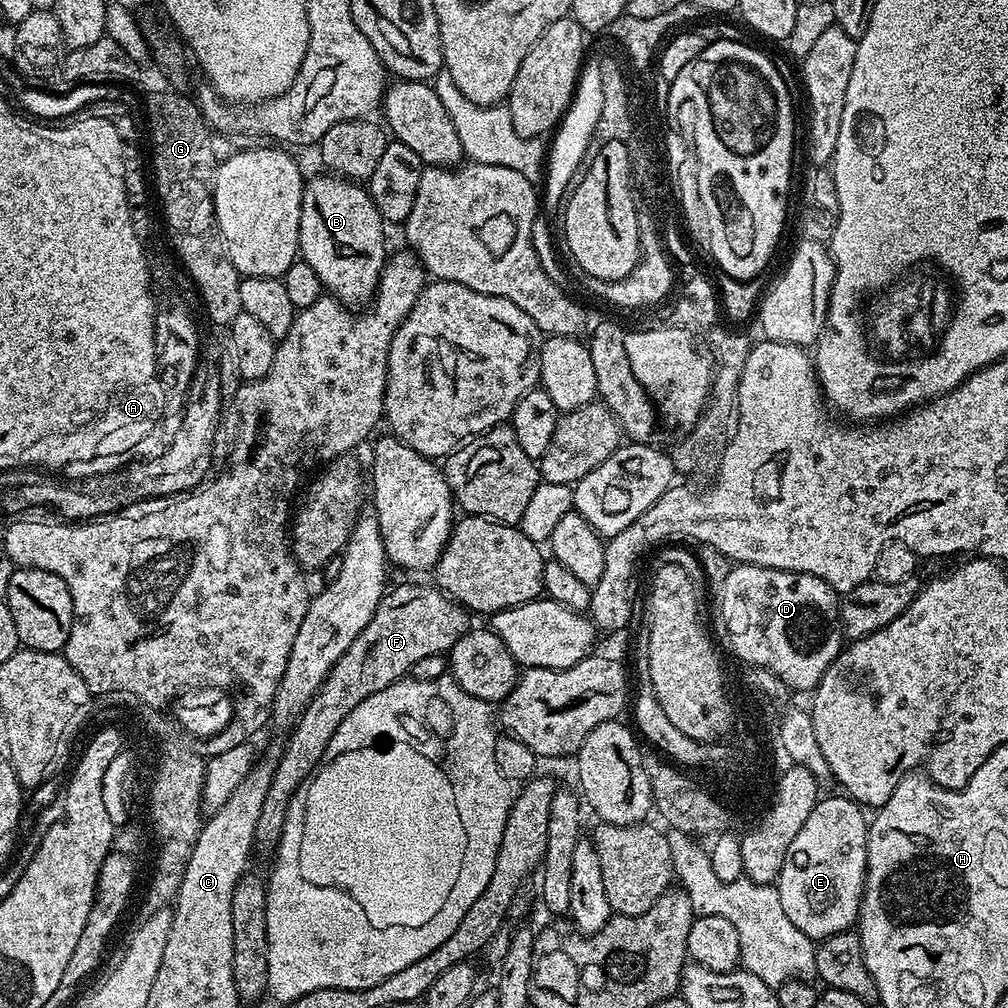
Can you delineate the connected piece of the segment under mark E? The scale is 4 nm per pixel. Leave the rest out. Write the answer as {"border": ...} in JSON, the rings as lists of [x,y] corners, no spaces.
{"border":[[[839,794],[840,796],[828,796],[817,799],[814,810],[810,810],[810,818],[806,818],[806,823],[803,824],[802,830],[798,830],[794,834],[794,842],[790,842],[790,850],[786,854],[786,862],[780,871],[780,879],[778,887],[780,897],[782,898],[782,910],[786,910],[786,918],[790,918],[790,922],[794,922],[794,926],[798,926],[798,930],[802,930],[802,934],[806,934],[814,942],[819,942],[833,936],[839,932],[849,931],[857,923],[860,914],[860,903],[864,901],[864,879],[866,878],[866,870],[868,869],[868,826],[869,821],[864,820],[865,809],[857,804],[855,800],[847,795]]]}

